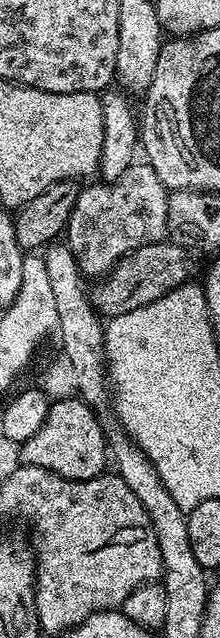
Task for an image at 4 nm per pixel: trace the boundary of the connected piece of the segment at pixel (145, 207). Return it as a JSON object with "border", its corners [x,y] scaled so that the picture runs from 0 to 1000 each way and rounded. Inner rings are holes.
{"border":[[[614,254],[545,279],[441,287],[359,299],[291,365],[291,379],[391,436],[477,433],[600,392],[723,381],[759,368],[764,296],[682,255]]]}

